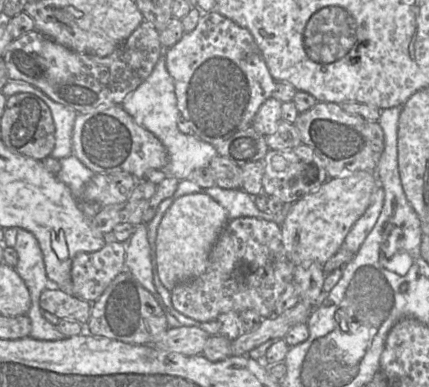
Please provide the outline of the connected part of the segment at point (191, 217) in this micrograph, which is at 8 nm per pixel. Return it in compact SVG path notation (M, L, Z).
M186 194L172 203L162 217L156 238L158 275L168 291L178 283L198 277L205 272L212 247L228 221L226 210L207 194Z

